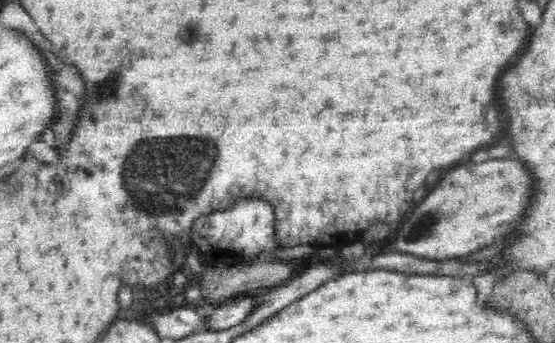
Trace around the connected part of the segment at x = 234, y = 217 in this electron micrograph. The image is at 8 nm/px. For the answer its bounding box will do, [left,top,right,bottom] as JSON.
[191,199,274,265]

